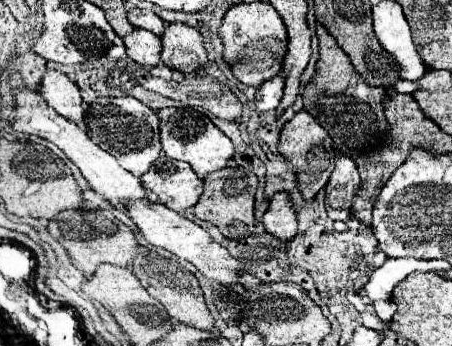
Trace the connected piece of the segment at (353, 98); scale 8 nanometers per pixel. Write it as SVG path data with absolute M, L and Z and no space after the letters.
M316 28L316 34L320 38L320 58L316 64L316 74L312 80L304 86L302 98L304 108L314 114L314 118L330 132L334 140L334 148L350 156L352 160L374 154L378 148L384 148L384 142L390 138L386 116L384 116L384 88L374 88L364 82L364 78L354 70L350 58L344 54L344 50L336 44L336 40L326 32L326 28Z

